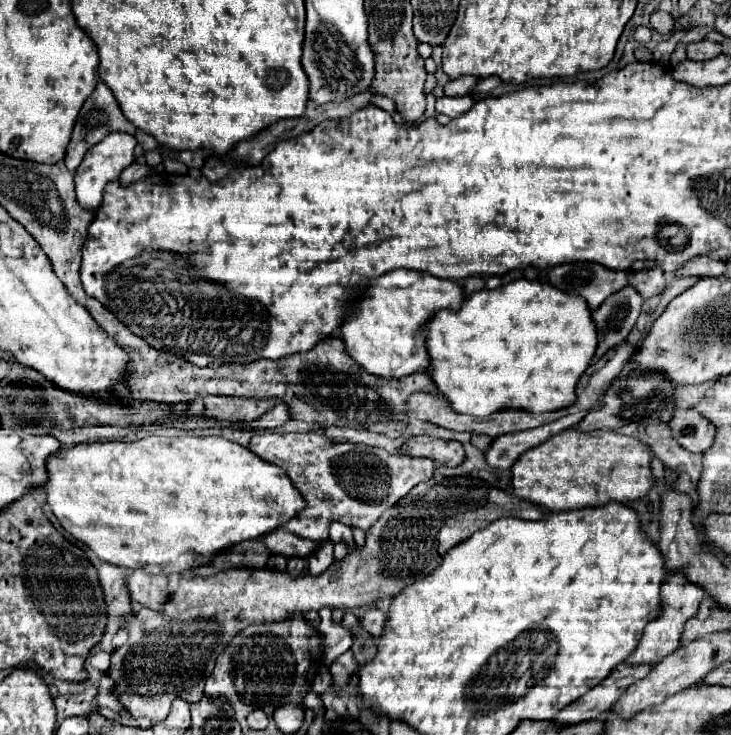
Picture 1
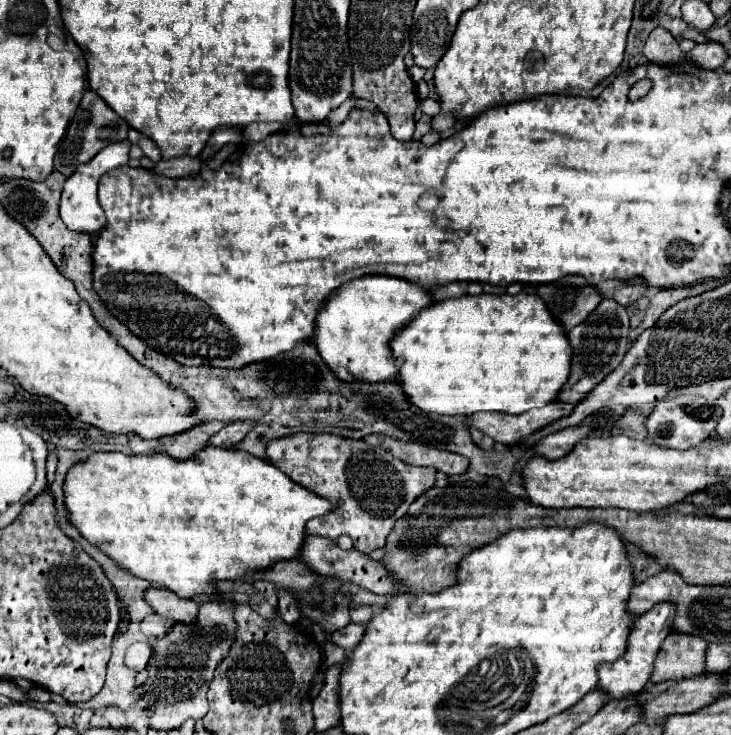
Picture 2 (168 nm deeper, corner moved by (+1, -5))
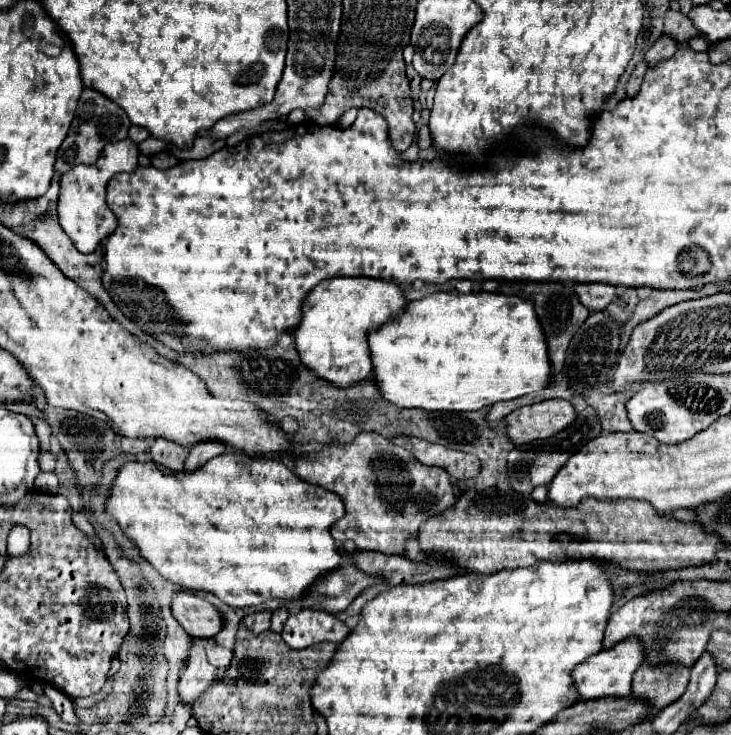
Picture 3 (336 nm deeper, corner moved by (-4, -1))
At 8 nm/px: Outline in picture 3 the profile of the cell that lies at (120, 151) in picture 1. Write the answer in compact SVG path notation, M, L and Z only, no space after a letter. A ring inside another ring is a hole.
M127 138L127 140L111 142L109 146L105 146L105 150L101 152L101 158L95 164L90 166L79 164L73 166L73 170L61 174L57 218L59 218L59 226L65 230L65 234L69 236L69 240L73 242L73 246L79 252L83 252L83 254L95 252L97 246L101 244L101 240L107 238L109 234L113 234L113 230L117 228L117 218L105 204L105 190L107 190L109 180L115 174L129 172L139 166L137 156L139 156L137 144Z

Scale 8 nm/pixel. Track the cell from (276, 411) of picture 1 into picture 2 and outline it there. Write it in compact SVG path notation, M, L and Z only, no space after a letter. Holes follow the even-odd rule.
M234 422L224 426L218 434L214 434L210 438L210 444L220 446L220 448L232 448L236 446L252 428L256 426L256 422Z

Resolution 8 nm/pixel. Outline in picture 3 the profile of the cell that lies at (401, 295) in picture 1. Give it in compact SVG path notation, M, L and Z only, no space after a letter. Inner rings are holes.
M329 278L319 282L313 292L309 292L309 298L305 298L301 326L293 332L301 362L305 362L317 378L325 378L325 382L337 388L347 388L371 378L373 366L365 342L367 332L395 318L405 302L403 290L397 284L377 278Z

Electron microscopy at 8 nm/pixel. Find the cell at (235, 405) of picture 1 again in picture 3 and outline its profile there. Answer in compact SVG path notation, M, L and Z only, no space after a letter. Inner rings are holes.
M161 438L153 440L153 444L149 448L151 462L157 462L157 464L169 468L169 470L175 470L175 472L183 470L183 462L185 462L187 454L189 454L189 448L183 450L183 446L161 440Z

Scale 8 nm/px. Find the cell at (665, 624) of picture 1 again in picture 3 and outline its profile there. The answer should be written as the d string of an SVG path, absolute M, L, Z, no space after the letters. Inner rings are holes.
M629 638L625 642L619 642L611 650L603 650L601 654L595 654L595 656L587 658L585 662L581 662L579 666L573 668L573 682L577 686L579 700L609 698L609 696L623 698L625 694L631 692L633 672L641 666L643 658L645 658L643 646L641 646L641 642L637 642L637 638Z

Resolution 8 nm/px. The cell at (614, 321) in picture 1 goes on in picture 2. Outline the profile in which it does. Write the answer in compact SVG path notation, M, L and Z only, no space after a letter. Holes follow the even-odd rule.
M606 298L600 302L600 306L578 326L570 330L570 344L574 348L572 358L572 372L568 382L564 384L558 400L562 402L580 402L592 388L596 388L616 366L622 362L624 354L630 346L630 318L624 306L618 302L612 302L612 298Z

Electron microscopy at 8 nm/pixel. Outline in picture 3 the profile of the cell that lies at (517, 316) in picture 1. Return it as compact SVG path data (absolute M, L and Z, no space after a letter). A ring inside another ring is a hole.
M437 292L421 300L407 302L403 314L369 332L369 352L373 360L373 382L381 396L399 408L437 410L481 410L495 402L513 400L545 388L551 372L545 336L537 322L533 302L505 294L459 294Z

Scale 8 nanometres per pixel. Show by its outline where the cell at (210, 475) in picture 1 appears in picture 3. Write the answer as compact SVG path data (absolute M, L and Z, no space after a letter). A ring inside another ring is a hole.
M225 452L225 454L209 460L205 466L197 468L195 472L171 472L169 468L153 464L153 462L127 462L115 478L111 496L107 498L107 512L113 518L117 518L121 530L139 546L141 556L149 564L153 564L153 568L165 580L179 584L191 592L211 592L217 598L221 598L225 604L235 606L235 608L257 606L271 598L279 598L279 600L303 598L305 590L309 590L309 586L313 586L313 582L317 582L317 578L321 578L321 574L329 574L327 570L337 570L337 566L341 564L341 548L335 544L335 540L329 532L331 526L339 518L345 516L341 498L337 494L323 490L321 486L303 482L291 468L287 468L283 462L279 462L275 458L249 458L241 452Z

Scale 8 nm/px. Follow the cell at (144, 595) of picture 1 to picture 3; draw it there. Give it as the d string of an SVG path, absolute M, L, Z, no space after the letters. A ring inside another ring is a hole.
M177 592L173 596L173 616L195 640L213 638L223 626L219 610L193 592Z

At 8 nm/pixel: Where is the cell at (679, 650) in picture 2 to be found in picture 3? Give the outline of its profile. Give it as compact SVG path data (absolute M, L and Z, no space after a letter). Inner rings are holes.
M641 664L631 682L633 698L645 698L653 702L649 716L657 716L659 710L673 704L683 696L689 684L689 668L685 666L645 666Z

